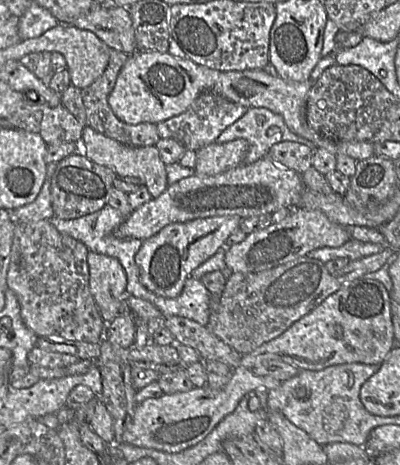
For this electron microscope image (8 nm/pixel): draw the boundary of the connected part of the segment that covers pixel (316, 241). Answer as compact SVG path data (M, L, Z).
M294 208L291 213L280 222L248 234L242 242L231 246L225 253L225 271L227 273L257 273L269 270L294 261L316 249L339 247L350 239L351 237L348 230L345 227L332 222L322 211L317 209Z

